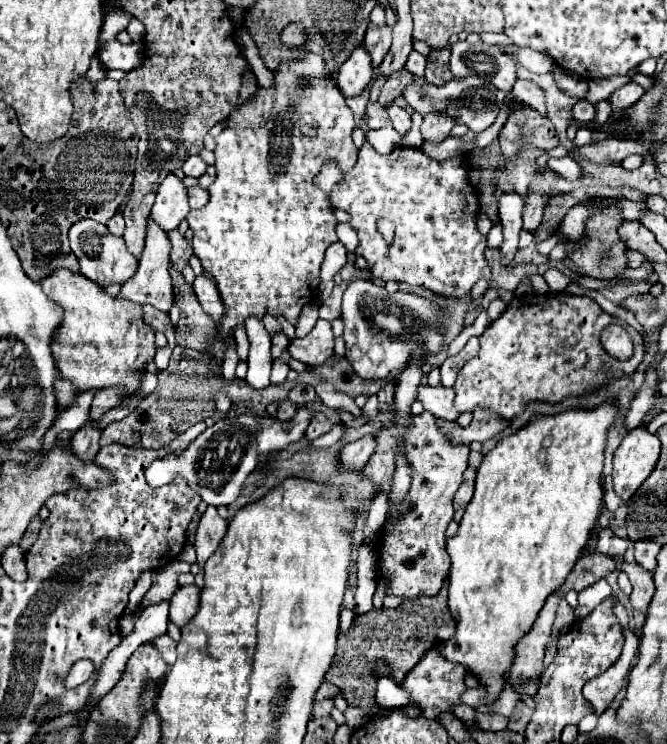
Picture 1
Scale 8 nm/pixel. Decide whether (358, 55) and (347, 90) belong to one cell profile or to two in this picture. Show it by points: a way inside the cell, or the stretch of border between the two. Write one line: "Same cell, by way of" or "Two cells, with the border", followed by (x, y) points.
Same cell, by way of (361, 77)

